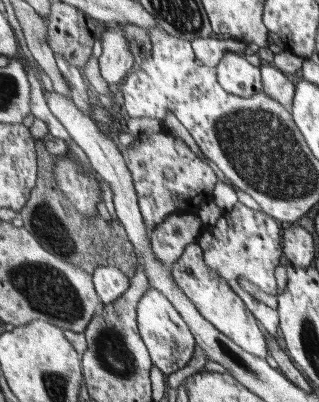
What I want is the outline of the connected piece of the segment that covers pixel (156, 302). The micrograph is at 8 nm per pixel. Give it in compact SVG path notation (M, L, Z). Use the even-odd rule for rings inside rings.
M151 287L138 304L138 323L140 335L153 359L153 365L165 375L169 377L189 365L197 343L190 326L166 295Z

